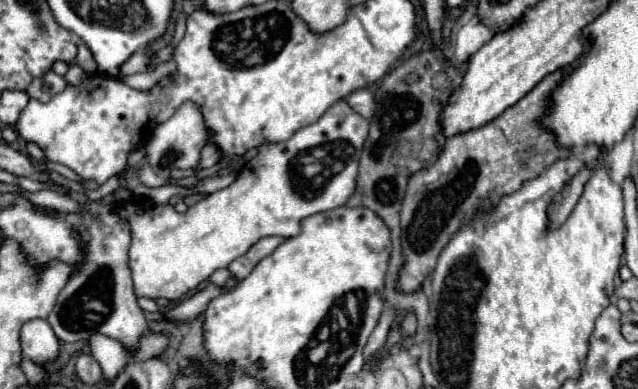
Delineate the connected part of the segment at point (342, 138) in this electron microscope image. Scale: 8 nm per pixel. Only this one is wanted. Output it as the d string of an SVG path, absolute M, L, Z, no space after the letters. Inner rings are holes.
M329 106L317 122L299 128L287 142L259 146L259 154L241 168L231 186L205 196L183 214L169 204L157 206L145 198L117 202L117 214L131 230L129 268L135 294L181 300L217 268L243 256L259 238L291 238L299 234L303 218L343 206L355 192L367 130L367 120L351 106ZM297 186L309 186L309 198Z

